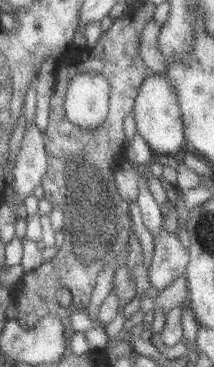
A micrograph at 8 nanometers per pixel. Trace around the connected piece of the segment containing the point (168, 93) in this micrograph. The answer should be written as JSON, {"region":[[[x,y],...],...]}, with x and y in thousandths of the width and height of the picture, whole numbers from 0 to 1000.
{"region":[[[766,202],[682,204],[645,240],[617,311],[636,362],[668,373],[715,417],[808,425],[864,392],[827,270]]]}

